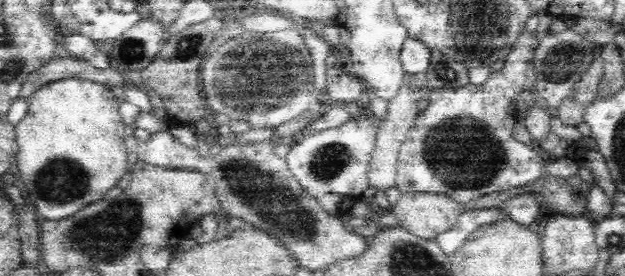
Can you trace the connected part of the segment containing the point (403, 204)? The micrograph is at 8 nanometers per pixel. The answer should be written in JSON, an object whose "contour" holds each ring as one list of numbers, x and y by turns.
{"contour":[[402,193,402,197,392,206,392,213,398,219,399,226,410,234,424,240,435,240,438,235,452,229,465,212,464,205,451,200,442,194,435,193]]}

